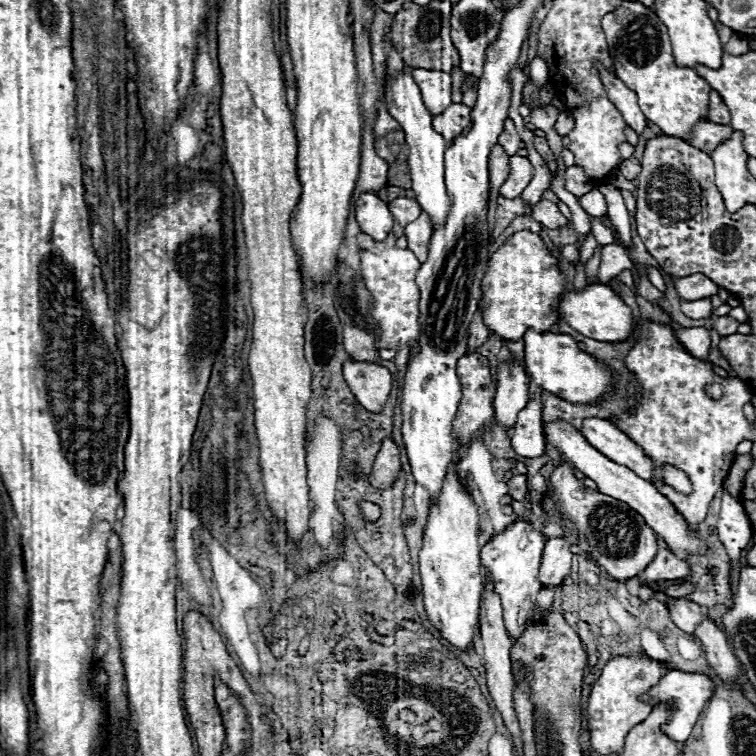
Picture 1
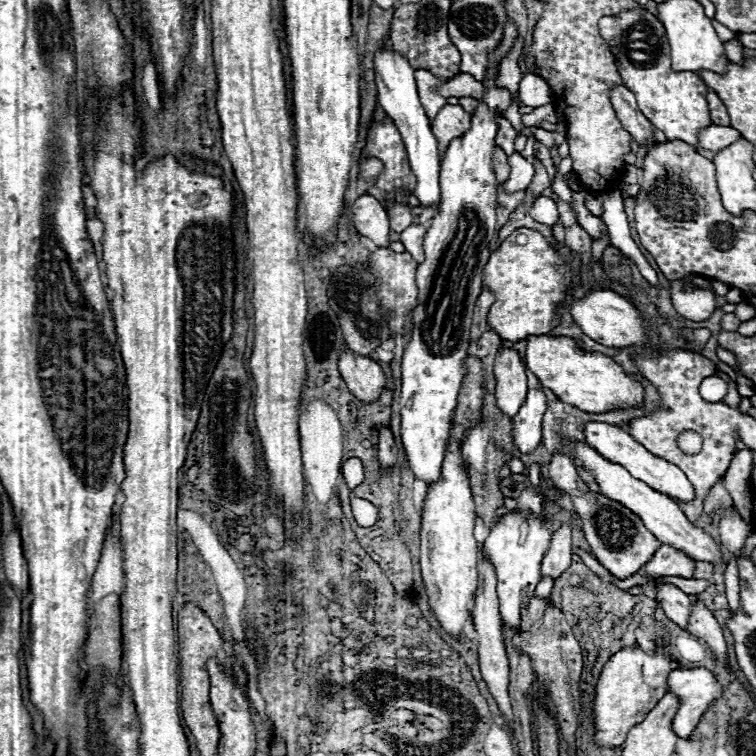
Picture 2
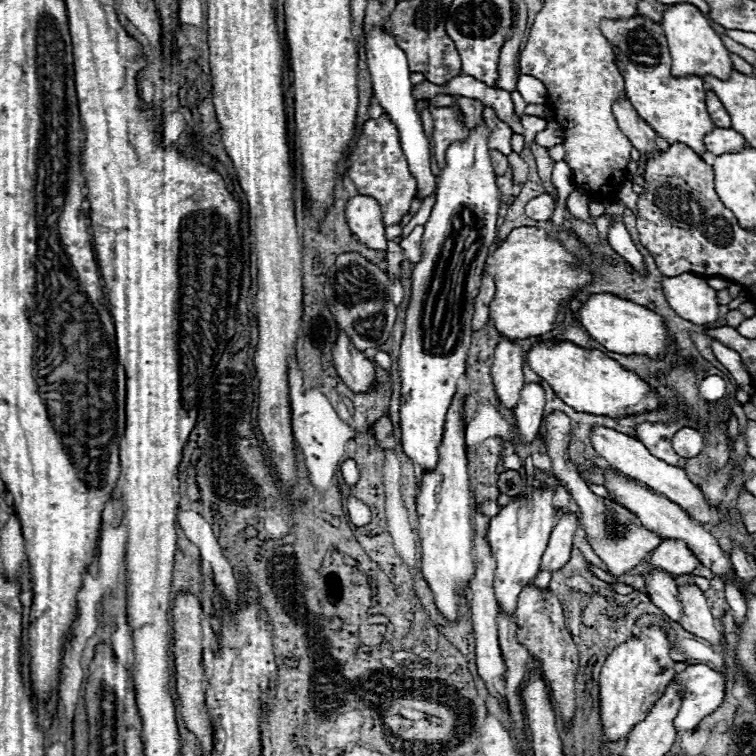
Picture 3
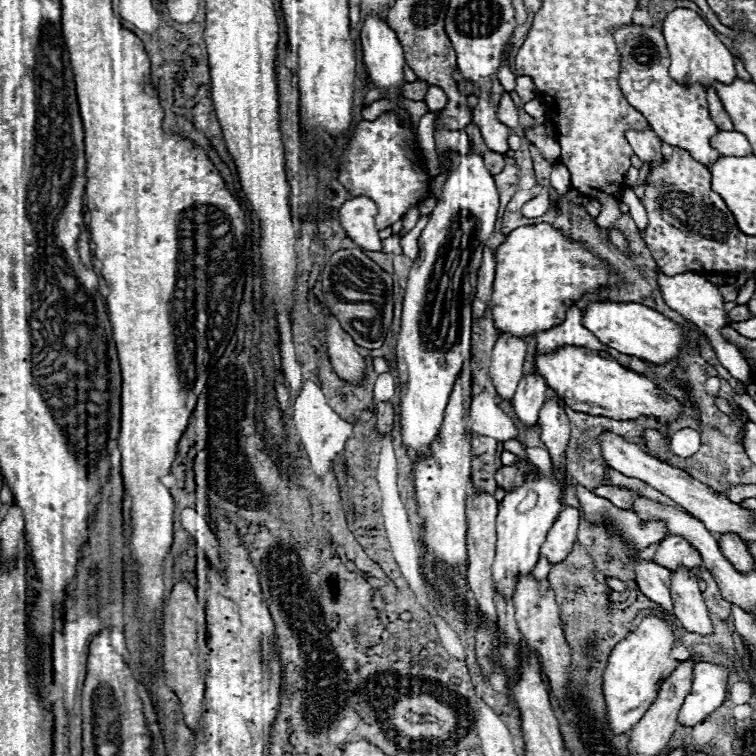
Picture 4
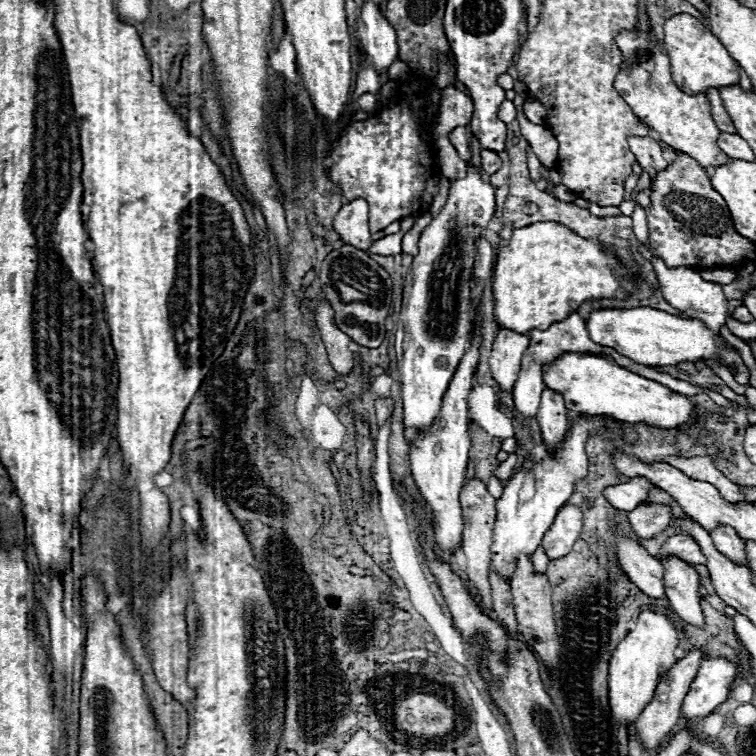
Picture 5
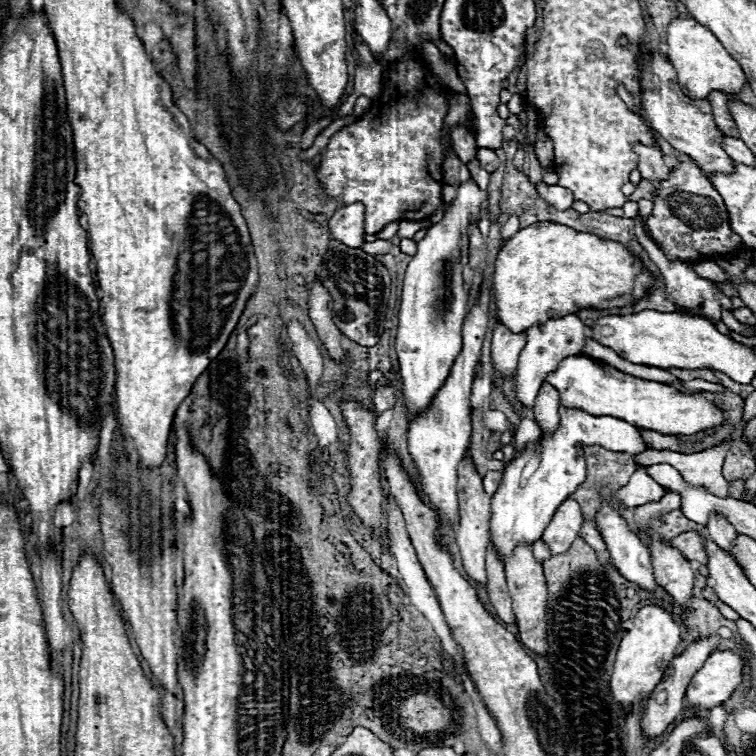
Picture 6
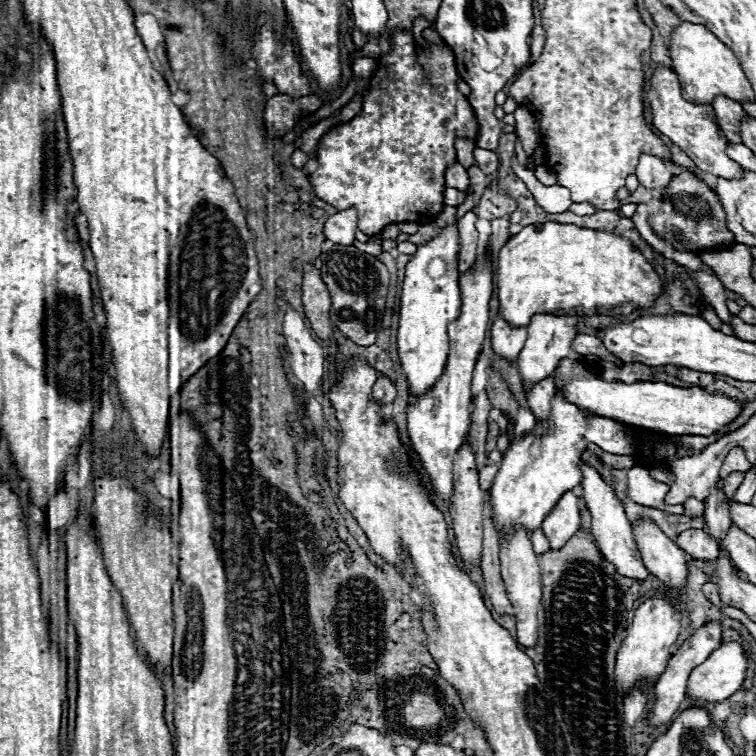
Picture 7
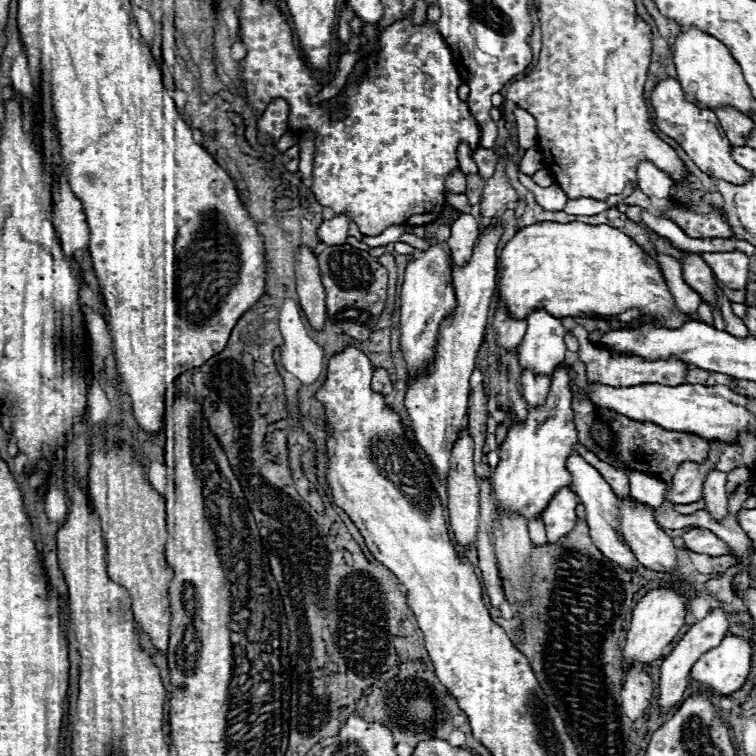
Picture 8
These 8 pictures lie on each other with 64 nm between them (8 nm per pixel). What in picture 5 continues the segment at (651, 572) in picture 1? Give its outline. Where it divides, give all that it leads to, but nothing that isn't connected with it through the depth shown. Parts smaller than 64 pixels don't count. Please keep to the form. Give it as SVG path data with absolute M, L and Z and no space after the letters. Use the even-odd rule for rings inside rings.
M686 534L670 536L670 538L662 544L662 548L660 548L660 552L658 552L656 558L668 558L668 556L676 556L676 558L680 558L680 560L692 564L692 566L706 562L706 558L704 558L704 554L700 552L698 544L696 544L690 536L686 536Z

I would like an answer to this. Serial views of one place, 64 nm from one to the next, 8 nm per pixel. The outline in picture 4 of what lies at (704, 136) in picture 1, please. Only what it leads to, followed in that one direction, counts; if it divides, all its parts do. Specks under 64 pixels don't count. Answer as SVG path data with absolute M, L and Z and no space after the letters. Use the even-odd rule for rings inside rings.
M718 130L716 136L710 138L712 148L718 150L720 156L746 156L752 154L750 142L744 138L744 134L734 130Z

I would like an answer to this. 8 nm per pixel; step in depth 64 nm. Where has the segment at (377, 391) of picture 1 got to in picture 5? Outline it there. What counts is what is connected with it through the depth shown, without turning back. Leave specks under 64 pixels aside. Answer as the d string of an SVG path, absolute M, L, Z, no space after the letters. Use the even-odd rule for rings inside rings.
M326 300L316 308L316 326L320 330L322 342L328 350L328 358L334 370L338 374L350 374L356 364L356 354L348 348L352 340L336 326L334 310Z

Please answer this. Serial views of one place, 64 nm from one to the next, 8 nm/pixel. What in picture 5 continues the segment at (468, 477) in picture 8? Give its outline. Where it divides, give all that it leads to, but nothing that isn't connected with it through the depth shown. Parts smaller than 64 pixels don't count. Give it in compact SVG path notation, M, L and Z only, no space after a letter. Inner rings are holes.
M466 480L462 494L460 494L460 504L462 504L462 518L464 518L464 532L462 532L462 550L466 554L466 574L468 580L474 584L482 608L492 608L492 596L490 596L490 582L488 582L488 572L490 572L490 546L492 546L492 526L496 522L496 500L488 494L486 486L480 480Z

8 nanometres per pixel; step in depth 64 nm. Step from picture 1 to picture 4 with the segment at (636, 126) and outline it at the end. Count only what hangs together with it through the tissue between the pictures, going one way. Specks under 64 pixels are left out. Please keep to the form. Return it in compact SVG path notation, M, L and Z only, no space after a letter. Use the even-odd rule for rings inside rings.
M626 130L626 138L630 142L630 146L634 148L634 152L640 156L642 162L662 162L662 154L660 154L660 138L650 130Z

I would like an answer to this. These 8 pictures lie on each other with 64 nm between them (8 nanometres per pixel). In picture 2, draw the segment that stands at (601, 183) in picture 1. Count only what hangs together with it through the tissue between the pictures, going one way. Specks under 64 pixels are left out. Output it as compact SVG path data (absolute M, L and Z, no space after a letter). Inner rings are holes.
M604 190L602 198L604 198L602 220L608 226L610 244L616 246L626 258L634 260L636 266L638 266L638 270L640 270L640 274L652 286L658 286L658 274L656 274L656 270L646 262L646 258L642 256L640 248L634 244L634 240L630 236L630 226L628 226L628 218L626 218L626 212L624 212L622 194L618 190Z

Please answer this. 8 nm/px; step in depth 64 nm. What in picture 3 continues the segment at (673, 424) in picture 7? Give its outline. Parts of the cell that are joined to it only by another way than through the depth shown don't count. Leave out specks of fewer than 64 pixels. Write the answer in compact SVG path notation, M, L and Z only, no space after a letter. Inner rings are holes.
M536 342L526 356L530 368L546 382L560 400L564 400L576 412L620 418L628 414L640 414L656 410L662 400L660 396L634 372L624 370L616 360L608 358L600 350L580 348L572 342Z

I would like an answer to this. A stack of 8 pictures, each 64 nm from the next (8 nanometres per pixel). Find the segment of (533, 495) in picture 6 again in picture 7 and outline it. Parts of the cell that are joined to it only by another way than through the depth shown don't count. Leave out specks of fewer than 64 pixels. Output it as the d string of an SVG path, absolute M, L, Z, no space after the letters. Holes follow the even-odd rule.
M558 390L552 400L550 420L536 422L534 434L522 436L520 440L514 438L502 458L494 488L490 490L496 530L522 528L528 534L538 530L556 502L582 482L580 462L588 444L596 444L620 456L632 456L636 452L636 442L626 424L604 416L586 416L578 406L566 402L562 390Z

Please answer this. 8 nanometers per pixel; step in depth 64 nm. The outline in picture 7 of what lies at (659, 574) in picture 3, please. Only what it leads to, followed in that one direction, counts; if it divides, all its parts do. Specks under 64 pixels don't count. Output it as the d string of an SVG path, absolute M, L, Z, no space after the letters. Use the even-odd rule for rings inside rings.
M582 464L582 482L580 482L580 490L582 490L582 496L588 504L588 510L592 514L592 534L604 554L604 558L608 562L612 562L620 574L628 576L628 578L634 578L634 580L646 580L650 576L650 572L646 570L644 562L642 562L642 554L632 538L632 528L630 528L630 522L626 520L626 514L624 514L624 506L622 502L618 500L616 492L600 478L600 474Z

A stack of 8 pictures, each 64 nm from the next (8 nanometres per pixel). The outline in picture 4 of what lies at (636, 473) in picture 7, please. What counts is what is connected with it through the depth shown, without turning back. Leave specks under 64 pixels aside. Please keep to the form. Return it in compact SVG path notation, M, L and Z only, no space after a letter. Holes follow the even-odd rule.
M598 486L598 488L594 488L594 494L606 498L606 500L610 500L614 506L618 506L618 508L622 508L622 510L632 508L634 490L618 488L618 486Z

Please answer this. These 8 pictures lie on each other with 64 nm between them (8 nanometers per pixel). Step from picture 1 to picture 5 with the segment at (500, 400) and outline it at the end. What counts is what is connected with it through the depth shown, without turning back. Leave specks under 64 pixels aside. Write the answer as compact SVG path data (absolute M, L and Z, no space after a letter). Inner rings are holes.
M504 328L498 332L492 346L490 372L502 392L512 392L518 372L520 372L522 354L528 348L528 344L530 340L526 334L516 334Z

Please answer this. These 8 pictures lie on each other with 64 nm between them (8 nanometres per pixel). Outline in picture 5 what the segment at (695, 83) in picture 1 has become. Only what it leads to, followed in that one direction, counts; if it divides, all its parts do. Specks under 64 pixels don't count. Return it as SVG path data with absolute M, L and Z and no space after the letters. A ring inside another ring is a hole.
M638 28L632 32L624 30L614 40L616 40L618 48L622 50L626 66L628 66L628 70L622 70L616 76L614 88L632 106L634 114L642 122L646 122L652 130L656 130L664 144L668 144L670 148L674 148L678 152L692 156L704 168L710 168L710 166L716 168L716 166L726 164L728 156L722 154L722 150L716 146L720 130L710 116L710 104L708 104L706 96L704 94L696 94L696 96L684 94L672 82L670 60L662 46L662 40L658 40L656 34L644 32Z

